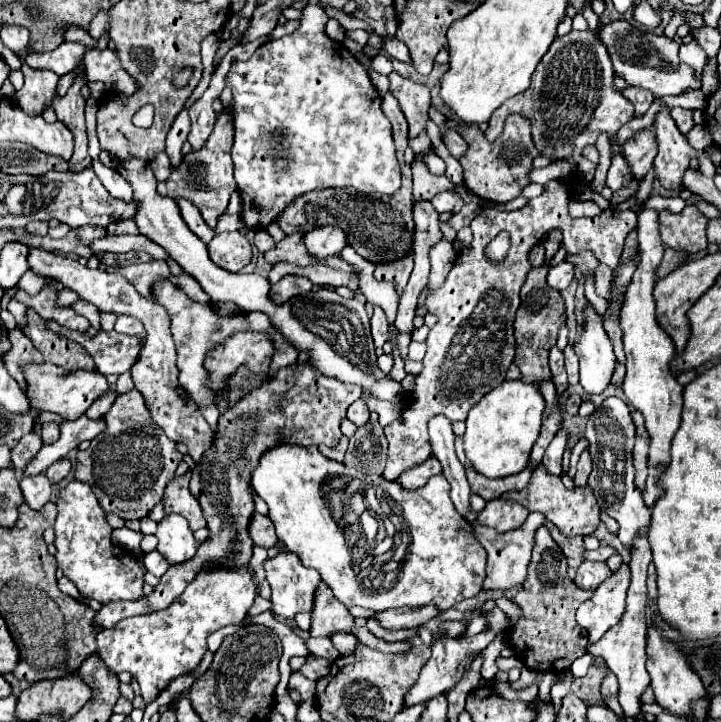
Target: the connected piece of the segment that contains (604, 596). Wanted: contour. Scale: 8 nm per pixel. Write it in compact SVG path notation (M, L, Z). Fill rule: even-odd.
M623 564L617 572L611 574L611 578L599 584L599 588L587 602L579 606L577 624L587 630L591 640L599 640L599 636L603 636L603 632L615 626L617 620L623 616L629 582L631 572L629 566Z

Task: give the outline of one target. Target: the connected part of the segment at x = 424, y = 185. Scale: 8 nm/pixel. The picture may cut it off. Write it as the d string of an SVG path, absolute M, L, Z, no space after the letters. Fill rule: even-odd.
M419 154L413 162L413 200L431 200L447 188L453 188L447 176L433 176L425 164L425 156Z

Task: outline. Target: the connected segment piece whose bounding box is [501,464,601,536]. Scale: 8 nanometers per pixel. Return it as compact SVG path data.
M541 464L535 468L535 472L531 476L531 484L527 488L523 488L523 492L507 494L501 498L511 498L511 500L523 504L529 512L543 512L545 518L551 520L565 536L589 536L599 526L601 508L595 500L595 494L591 492L591 488L585 486L585 488L567 490L563 486L561 478L547 474L547 470Z

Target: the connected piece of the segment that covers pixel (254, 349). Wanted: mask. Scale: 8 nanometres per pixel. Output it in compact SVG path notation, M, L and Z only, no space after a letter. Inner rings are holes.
M237 332L227 338L211 356L207 356L205 364L211 372L211 382L215 388L223 384L223 380L233 374L239 364L247 364L247 368L255 374L267 374L267 366L273 354L271 338L263 336L263 332Z

